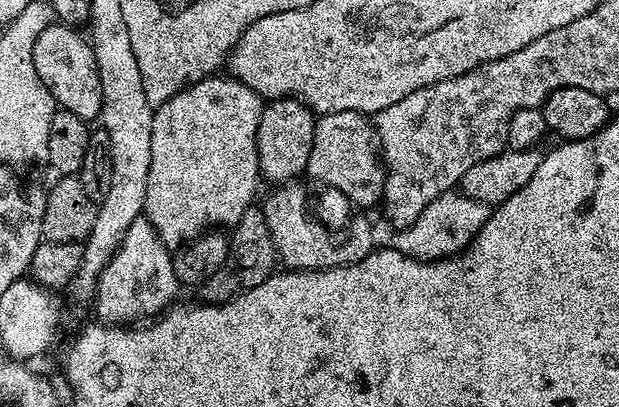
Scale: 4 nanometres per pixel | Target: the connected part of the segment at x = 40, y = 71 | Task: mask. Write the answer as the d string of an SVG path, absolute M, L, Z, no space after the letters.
M50 22L34 38L32 61L38 78L55 98L57 105L70 114L78 114L86 122L97 119L102 110L102 82L98 78L98 66L94 62L91 43L80 36L75 27L63 22Z

